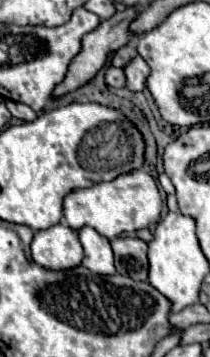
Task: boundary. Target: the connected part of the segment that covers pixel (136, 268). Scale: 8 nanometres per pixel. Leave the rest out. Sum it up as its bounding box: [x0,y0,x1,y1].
[111,238,147,280]

